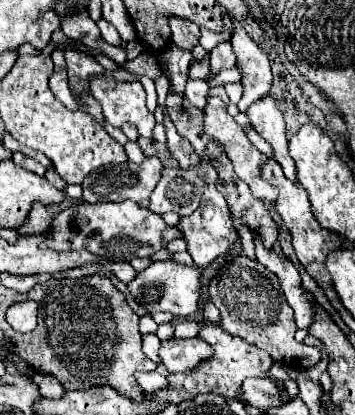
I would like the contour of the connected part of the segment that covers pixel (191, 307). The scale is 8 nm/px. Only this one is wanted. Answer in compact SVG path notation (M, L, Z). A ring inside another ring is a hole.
M156 261L128 283L128 291L148 311L166 311L174 317L188 317L194 315L200 307L200 277L202 271L198 267L184 267L172 261Z

